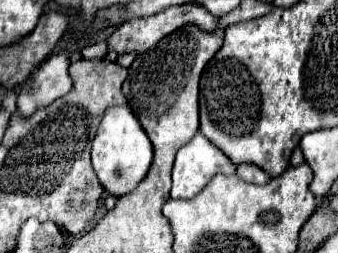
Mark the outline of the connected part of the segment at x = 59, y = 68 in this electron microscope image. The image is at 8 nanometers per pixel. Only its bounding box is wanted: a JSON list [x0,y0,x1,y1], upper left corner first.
[18,53,72,117]

